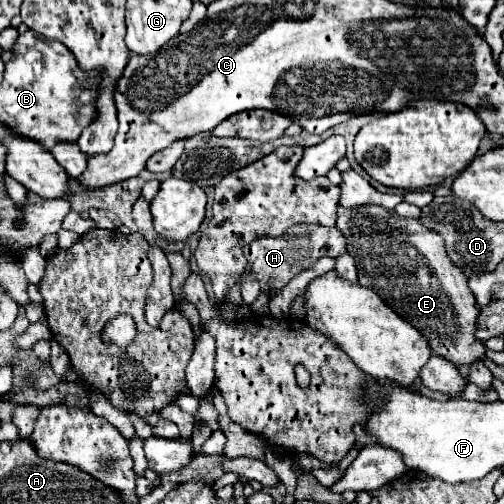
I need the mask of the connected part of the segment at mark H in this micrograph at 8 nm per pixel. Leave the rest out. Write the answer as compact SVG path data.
M298 224L286 232L286 236L280 238L258 238L252 244L244 248L244 254L252 266L252 272L256 274L260 282L260 290L266 296L274 296L280 292L294 276L300 272L308 270L318 258L328 256L336 258L346 252L346 242L342 232L336 228L326 228L326 226L314 226L314 224Z

